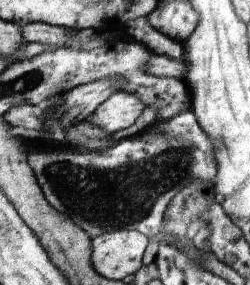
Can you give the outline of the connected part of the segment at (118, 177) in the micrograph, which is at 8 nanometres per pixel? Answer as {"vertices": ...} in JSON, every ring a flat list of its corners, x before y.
{"vertices":[[192,110,180,113,178,116,166,120,164,124,158,124,158,126,154,126,154,128,150,126,135,136,122,139,106,150,87,151,86,154,72,154,72,152,63,151,62,148,50,150,48,147,40,144,36,150,32,150,32,152,27,154,27,161,35,171,47,200,56,210,59,210,62,214,68,215,72,219,72,222,75,222,79,227,82,227,82,230,89,236,90,240,99,237,101,234,110,230,138,231,144,234,144,236,147,236,148,246,146,246,144,256,142,256,143,265,150,264,155,260,160,245,158,236,161,231,163,216,166,213,167,206,174,200,175,194,180,192,192,179,215,182,215,176,216,173,218,173,218,166,215,161,215,151,213,150,211,139,204,132,203,127,200,126,199,119,195,117]]}

